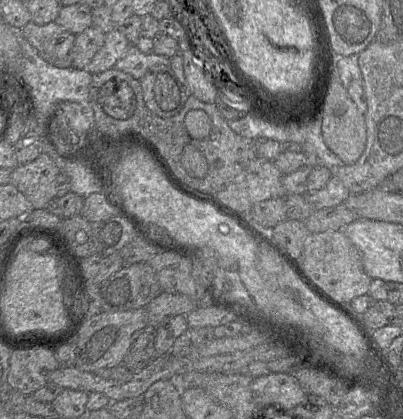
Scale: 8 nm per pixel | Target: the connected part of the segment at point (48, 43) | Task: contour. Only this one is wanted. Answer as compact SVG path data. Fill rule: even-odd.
M30 21L22 31L24 37L45 61L59 68L72 66L72 49L76 35L57 21L46 24Z

